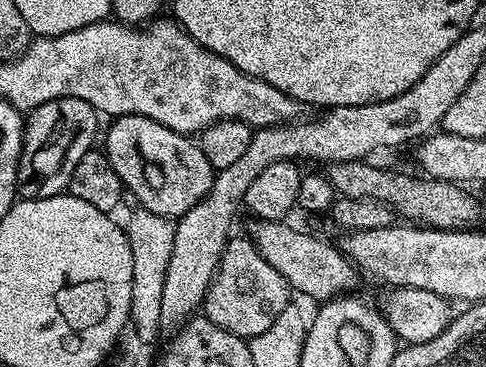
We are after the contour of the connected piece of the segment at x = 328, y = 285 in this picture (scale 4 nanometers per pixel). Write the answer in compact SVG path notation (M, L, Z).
M254 219L251 222L248 230L250 240L258 248L260 255L264 255L264 259L268 259L268 263L272 263L276 271L280 271L280 275L295 294L303 293L318 301L317 303L325 303L353 290L350 288L354 285L355 266L337 244L329 245L310 233L301 233L286 221Z

